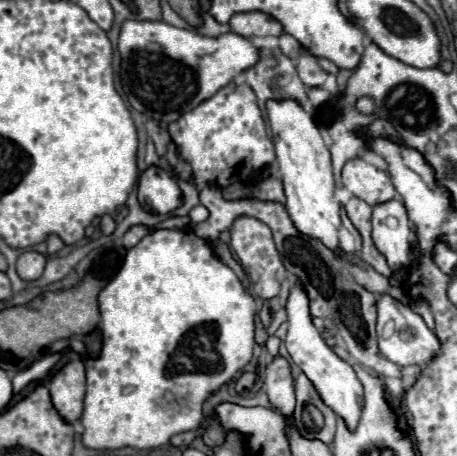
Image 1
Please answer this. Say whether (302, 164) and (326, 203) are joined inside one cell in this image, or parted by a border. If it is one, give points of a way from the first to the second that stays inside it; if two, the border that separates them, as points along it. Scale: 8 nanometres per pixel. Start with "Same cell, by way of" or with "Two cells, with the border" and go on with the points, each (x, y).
Same cell, by way of (308, 185)

